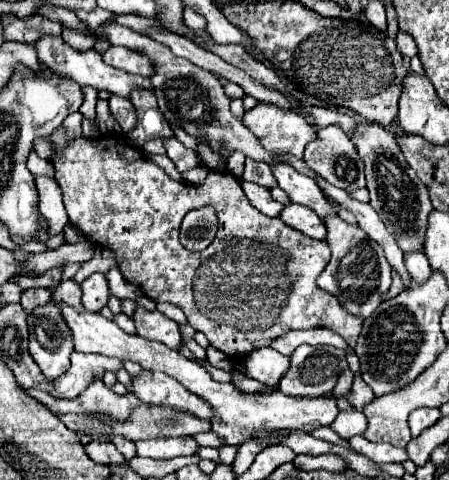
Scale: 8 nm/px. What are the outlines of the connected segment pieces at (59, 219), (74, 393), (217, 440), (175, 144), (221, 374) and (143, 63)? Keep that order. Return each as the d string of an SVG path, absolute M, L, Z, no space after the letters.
M46 175L36 177L36 187L38 187L38 195L40 195L38 207L40 207L40 213L48 221L48 229L50 229L50 237L52 237L68 225L68 213L62 203L62 191L60 191L56 179L46 177Z
M78 351L70 355L70 363L72 363L70 369L56 381L52 381L52 391L50 391L52 397L74 399L90 385L92 379L102 377L104 371L116 371L122 367L120 359L92 355L92 353L78 353Z
M200 433L200 435L194 435L194 439L202 445L202 447L216 447L216 449L220 449L220 447L224 447L226 443L224 443L224 439L222 437L216 437L216 433Z
M176 137L164 139L164 147L166 147L166 155L174 161L174 165L176 165L176 169L178 169L180 173L184 173L184 171L188 171L188 169L194 169L194 167L198 165L198 155L196 155L196 151L186 149Z
M207 360L201 361L201 365L210 373L211 377L220 382L232 382L232 372L226 372L224 370L217 369L210 365Z
M110 47L102 57L108 65L128 71L128 73L136 73L142 77L152 77L154 73L154 65L146 55L140 55L126 47Z

